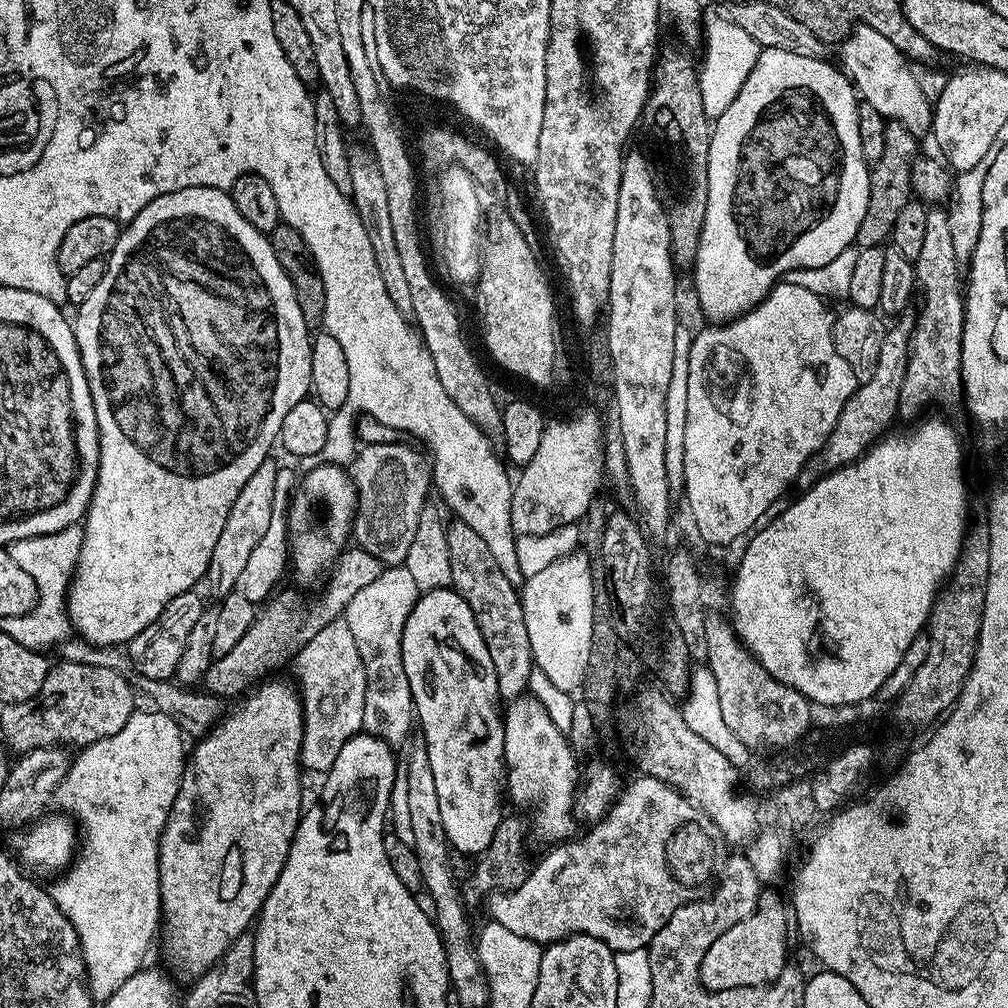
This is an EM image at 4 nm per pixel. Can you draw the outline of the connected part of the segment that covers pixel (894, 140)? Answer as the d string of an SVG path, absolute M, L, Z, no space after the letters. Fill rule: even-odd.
M895 122L886 123L886 150L882 150L882 158L871 165L868 177L870 178L870 202L866 202L866 218L862 218L862 226L858 226L855 243L860 248L883 245L891 237L892 227L902 206L906 206L912 190L912 161L917 159L917 137L906 130L906 126Z

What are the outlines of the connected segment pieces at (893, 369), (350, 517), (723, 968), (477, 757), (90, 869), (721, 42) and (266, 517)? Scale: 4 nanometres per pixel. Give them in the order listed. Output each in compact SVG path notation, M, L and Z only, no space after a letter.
M905 314L893 323L896 324L893 328L889 327L885 331L870 378L863 381L856 393L842 406L842 414L834 430L818 453L818 461L820 460L824 470L844 468L847 464L852 464L893 427L892 419L897 419L900 410L902 382L908 365L908 339L912 337L913 323L913 317Z
M320 462L301 480L299 477L287 505L290 564L293 569L296 567L296 576L304 584L321 575L320 580L350 544L352 522L356 518L356 483L340 468L343 467L336 462Z
M765 891L754 911L715 939L700 967L700 981L706 991L762 986L774 982L778 974L782 974L787 961L784 959L788 956L788 924L790 928L789 913L784 913L783 908L786 908L785 901L783 904L774 893Z
M451 587L423 593L416 601L403 631L402 656L406 678L410 682L414 716L418 721L418 730L421 730L419 733L428 747L430 767L434 770L434 787L438 790L438 807L442 809L446 838L457 853L482 853L486 846L490 846L494 830L498 830L502 815L500 795L503 797L506 792L502 699L494 663L490 660L474 614Z
M137 710L110 738L88 744L75 753L66 778L58 786L54 804L82 829L82 851L63 874L51 881L50 891L58 910L74 926L84 955L88 991L93 1001L109 1000L135 972L145 967L148 947L162 924L160 911L160 836L168 821L186 763L185 733L166 714Z
M705 11L702 16L702 45L704 44L704 61L699 61L698 73L700 90L702 94L702 104L705 107L705 114L709 118L721 116L738 98L738 90L746 82L750 70L754 70L756 60L761 54L761 47L742 30L734 21L728 19L723 11Z
M272 458L266 459L259 468L254 470L249 481L246 482L245 486L242 486L242 491L238 494L238 498L234 498L234 506L230 506L230 514L226 514L226 526L222 526L222 534L218 534L218 542L214 545L214 554L210 554L210 566L206 566L206 574L198 577L199 591L209 601L212 599L213 602L219 602L225 596L235 592L236 583L247 565L247 560L250 559L251 551L258 546L259 539L268 536L271 522L276 517L276 510L274 508L278 506L276 492L277 474L280 468L278 464L275 464L274 460Z

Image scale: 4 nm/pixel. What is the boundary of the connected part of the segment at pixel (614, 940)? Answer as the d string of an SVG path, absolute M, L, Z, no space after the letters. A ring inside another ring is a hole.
M643 774L637 777L629 788L627 785L623 789L608 815L593 823L592 830L581 840L572 838L563 846L549 847L540 865L529 871L526 882L518 890L491 893L486 900L491 923L506 926L506 930L522 934L522 938L541 946L581 935L606 942L615 953L639 952L647 949L674 910L701 899L706 892L704 887L711 880L713 883L718 872L717 837L709 821L701 809L695 808L666 782Z

